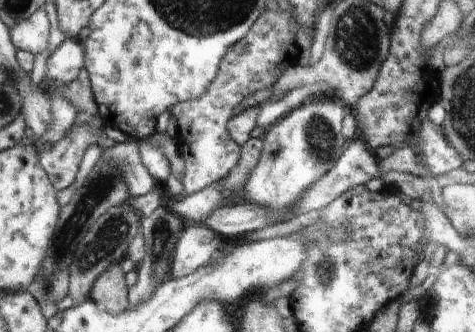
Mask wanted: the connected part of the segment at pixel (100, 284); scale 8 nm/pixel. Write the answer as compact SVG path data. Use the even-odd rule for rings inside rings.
M120 264L108 267L94 281L89 298L97 309L110 314L120 314L129 307L129 289L124 281L124 271Z

